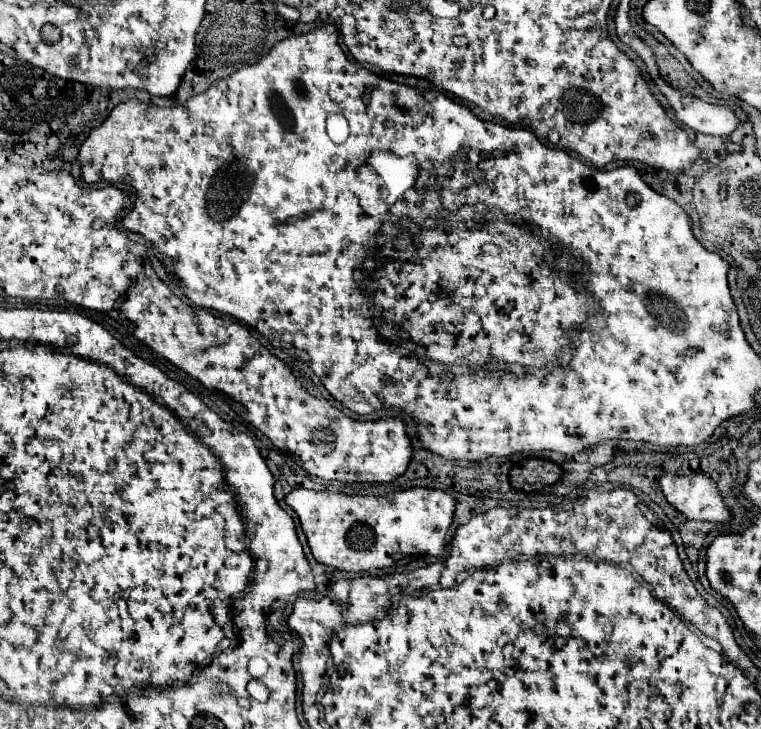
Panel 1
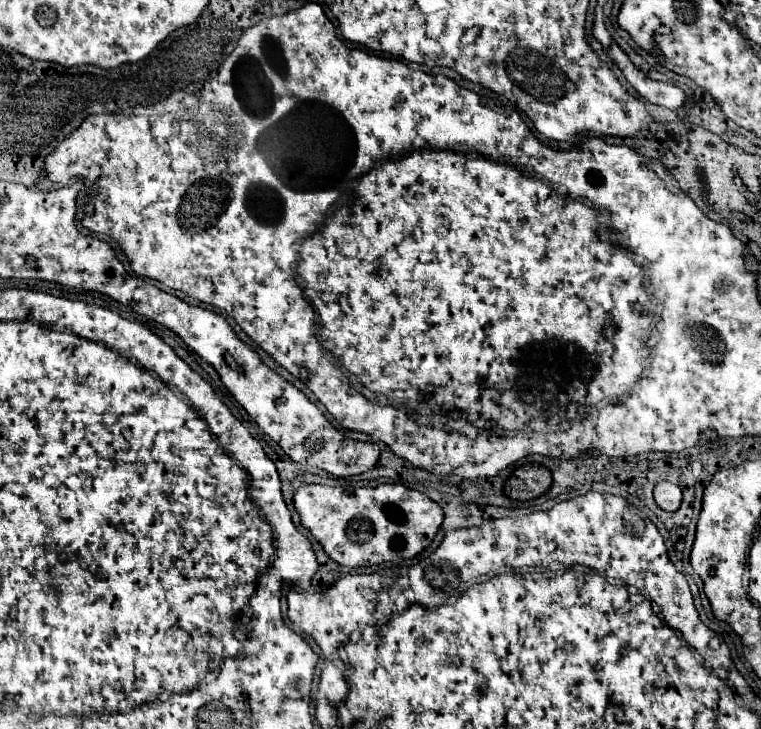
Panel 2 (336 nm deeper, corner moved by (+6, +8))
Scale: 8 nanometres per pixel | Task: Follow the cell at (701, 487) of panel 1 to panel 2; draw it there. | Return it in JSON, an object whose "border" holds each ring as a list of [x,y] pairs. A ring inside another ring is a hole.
{"border":[[[658,482],[654,488],[656,504],[666,512],[676,512],[682,502],[682,490],[672,482]]]}

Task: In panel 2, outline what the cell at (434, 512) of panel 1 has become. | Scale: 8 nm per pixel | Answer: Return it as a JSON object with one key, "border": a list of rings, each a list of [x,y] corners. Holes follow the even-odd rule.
{"border":[[[304,484],[296,490],[294,504],[302,524],[322,544],[324,552],[346,568],[378,566],[396,562],[396,558],[418,556],[434,540],[444,516],[436,502],[402,484],[352,490]]]}

